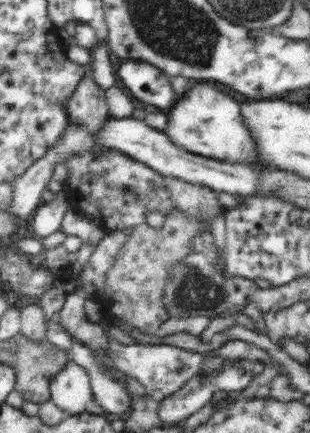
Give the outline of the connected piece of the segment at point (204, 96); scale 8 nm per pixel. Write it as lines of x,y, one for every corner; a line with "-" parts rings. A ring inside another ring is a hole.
196,84
192,86
176,106
168,112
168,124
162,131
167,141
184,153
194,154
199,157
214,161
246,162
252,165
262,165
254,153
249,134
243,128
238,102
208,86

